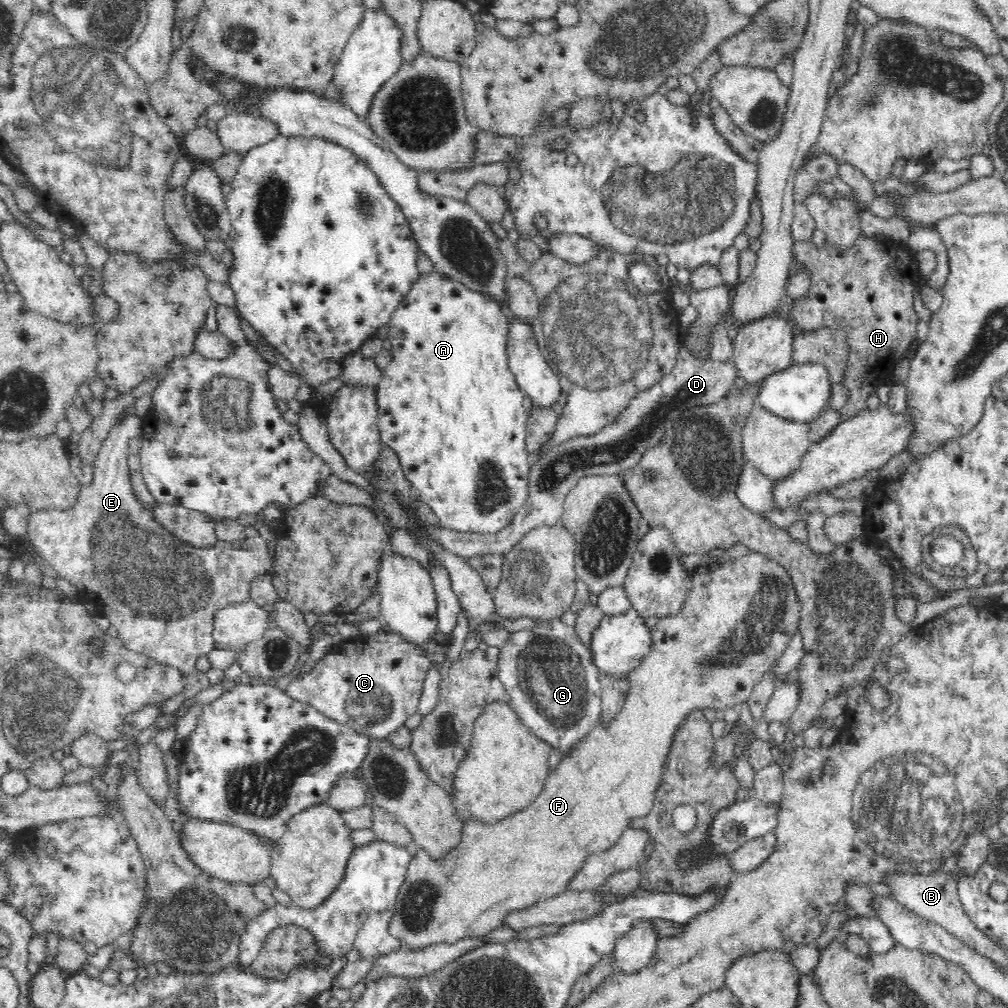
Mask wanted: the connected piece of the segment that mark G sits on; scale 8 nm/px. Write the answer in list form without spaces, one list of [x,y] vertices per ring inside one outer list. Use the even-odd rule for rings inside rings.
[[[552,620],[548,626],[513,632],[511,639],[500,649],[496,663],[499,672],[497,676],[504,683],[509,703],[520,720],[536,736],[551,744],[554,749],[559,749],[562,754],[598,720],[602,710],[599,668],[593,663],[591,650],[584,646],[572,627],[559,620]]]

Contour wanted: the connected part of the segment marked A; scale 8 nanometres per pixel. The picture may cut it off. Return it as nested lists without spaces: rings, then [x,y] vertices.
[[[433,269],[432,272],[420,274],[410,290],[402,296],[400,305],[392,312],[388,322],[390,331],[388,340],[392,345],[391,362],[381,372],[381,380],[375,386],[376,427],[380,442],[396,453],[405,480],[412,486],[418,500],[424,502],[437,515],[443,526],[460,532],[494,533],[508,526],[512,517],[524,504],[528,496],[528,480],[530,475],[531,458],[526,452],[526,426],[529,413],[524,408],[525,395],[519,390],[518,383],[508,365],[508,336],[510,336],[510,314],[502,300],[493,298],[491,294],[476,292],[466,288],[464,284],[448,278],[442,272]]]

